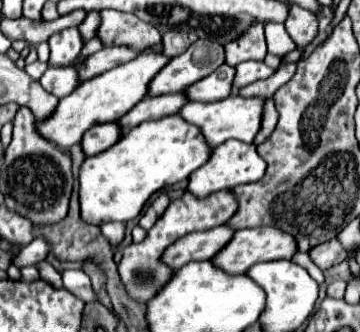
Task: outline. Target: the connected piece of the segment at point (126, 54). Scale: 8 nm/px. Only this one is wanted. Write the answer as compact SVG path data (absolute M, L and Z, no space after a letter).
M108 47L108 49L102 49L94 55L90 55L80 67L78 67L78 79L80 83L82 81L88 81L120 63L126 63L128 59L134 59L138 53L136 51L128 51L128 47Z

